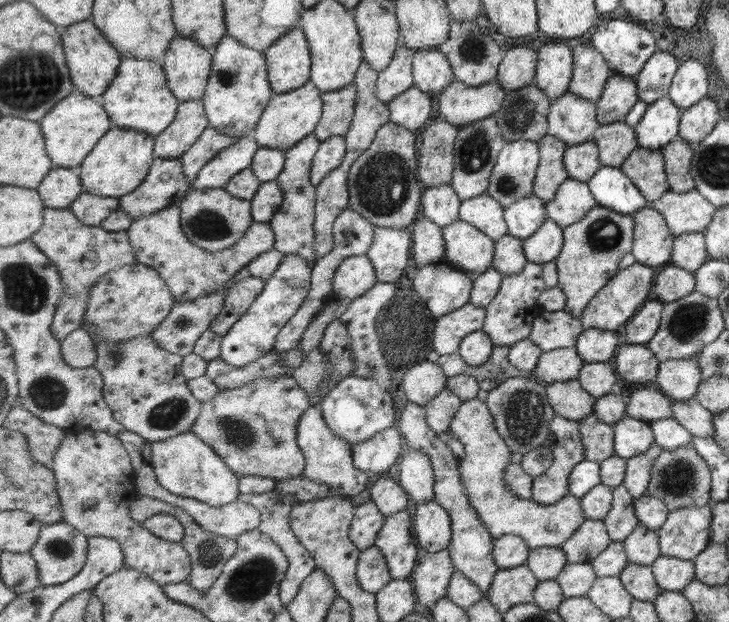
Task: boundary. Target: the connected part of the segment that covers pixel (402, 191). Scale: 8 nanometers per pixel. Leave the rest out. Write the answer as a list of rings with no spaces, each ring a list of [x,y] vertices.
[[[389,121],[384,124],[373,144],[356,160],[349,173],[350,206],[376,227],[412,226],[422,205],[417,162],[417,136],[412,130]]]

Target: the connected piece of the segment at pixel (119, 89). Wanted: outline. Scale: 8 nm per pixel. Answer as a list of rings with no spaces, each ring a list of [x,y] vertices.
[[[124,58],[116,79],[103,97],[103,107],[115,126],[160,135],[177,118],[181,101],[169,88],[163,63],[155,60]]]

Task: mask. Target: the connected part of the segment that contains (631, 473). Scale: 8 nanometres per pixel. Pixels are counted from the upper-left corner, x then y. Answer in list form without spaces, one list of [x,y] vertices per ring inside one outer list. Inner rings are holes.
[[[654,443],[647,453],[628,460],[624,485],[635,499],[648,494],[653,465],[659,459],[663,450],[659,444]]]

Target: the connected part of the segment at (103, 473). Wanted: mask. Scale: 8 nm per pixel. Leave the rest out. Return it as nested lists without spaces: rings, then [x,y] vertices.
[[[87,429],[67,435],[54,457],[52,469],[64,510],[63,522],[88,537],[115,537],[121,543],[125,563],[144,572],[161,586],[189,581],[192,557],[188,549],[177,541],[155,536],[131,516],[130,503],[139,500],[141,495],[134,483],[136,472],[132,458],[118,436]]]

